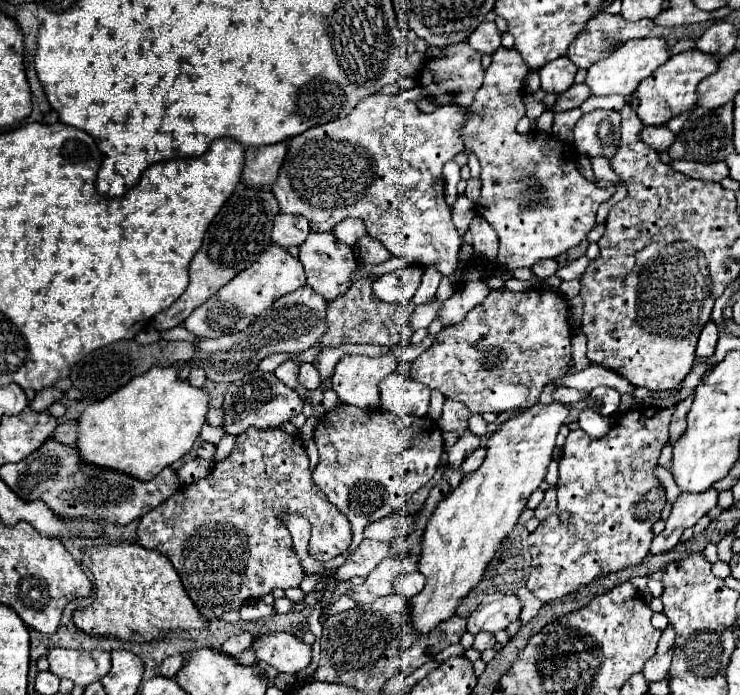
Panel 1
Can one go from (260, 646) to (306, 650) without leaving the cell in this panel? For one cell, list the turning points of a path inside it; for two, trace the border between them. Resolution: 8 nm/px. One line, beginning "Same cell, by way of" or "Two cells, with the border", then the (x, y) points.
Same cell, by way of (270, 643)

